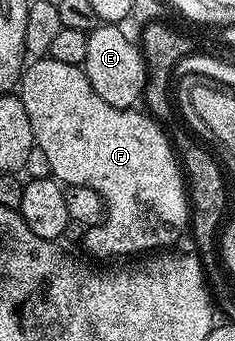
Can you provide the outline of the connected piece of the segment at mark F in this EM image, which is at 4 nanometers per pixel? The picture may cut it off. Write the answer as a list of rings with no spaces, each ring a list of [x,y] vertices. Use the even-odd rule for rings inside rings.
[[[35,58],[24,67],[23,74],[19,78],[17,85],[17,95],[20,102],[25,106],[25,114],[29,114],[29,126],[33,126],[35,135],[35,146],[43,151],[45,158],[49,158],[51,167],[51,176],[62,182],[64,185],[76,184],[77,186],[89,186],[89,190],[97,190],[97,194],[103,199],[105,215],[102,224],[95,225],[94,228],[88,228],[82,233],[83,244],[87,247],[86,255],[100,256],[100,261],[107,262],[110,256],[119,256],[115,258],[135,258],[140,254],[151,254],[156,250],[167,250],[171,243],[178,238],[189,224],[189,197],[187,194],[187,185],[185,183],[185,173],[181,167],[181,161],[177,155],[176,149],[167,141],[167,136],[163,133],[164,125],[159,120],[152,118],[146,111],[136,110],[135,108],[118,108],[109,106],[97,90],[89,82],[89,78],[84,74],[82,67],[78,64],[69,62],[57,62],[50,58]]]

